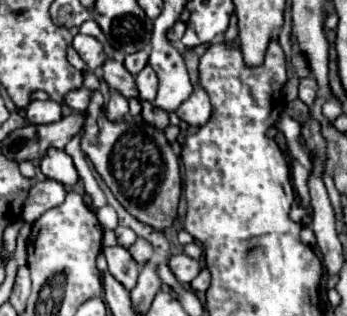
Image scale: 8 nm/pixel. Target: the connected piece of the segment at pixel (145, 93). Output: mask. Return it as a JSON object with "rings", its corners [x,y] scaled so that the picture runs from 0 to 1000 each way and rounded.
{"rings":[[[421,206],[398,237],[392,237],[392,269],[403,288],[403,313],[415,320],[444,320],[450,313],[450,288],[455,288],[455,250],[444,237],[444,218],[432,206]]]}

